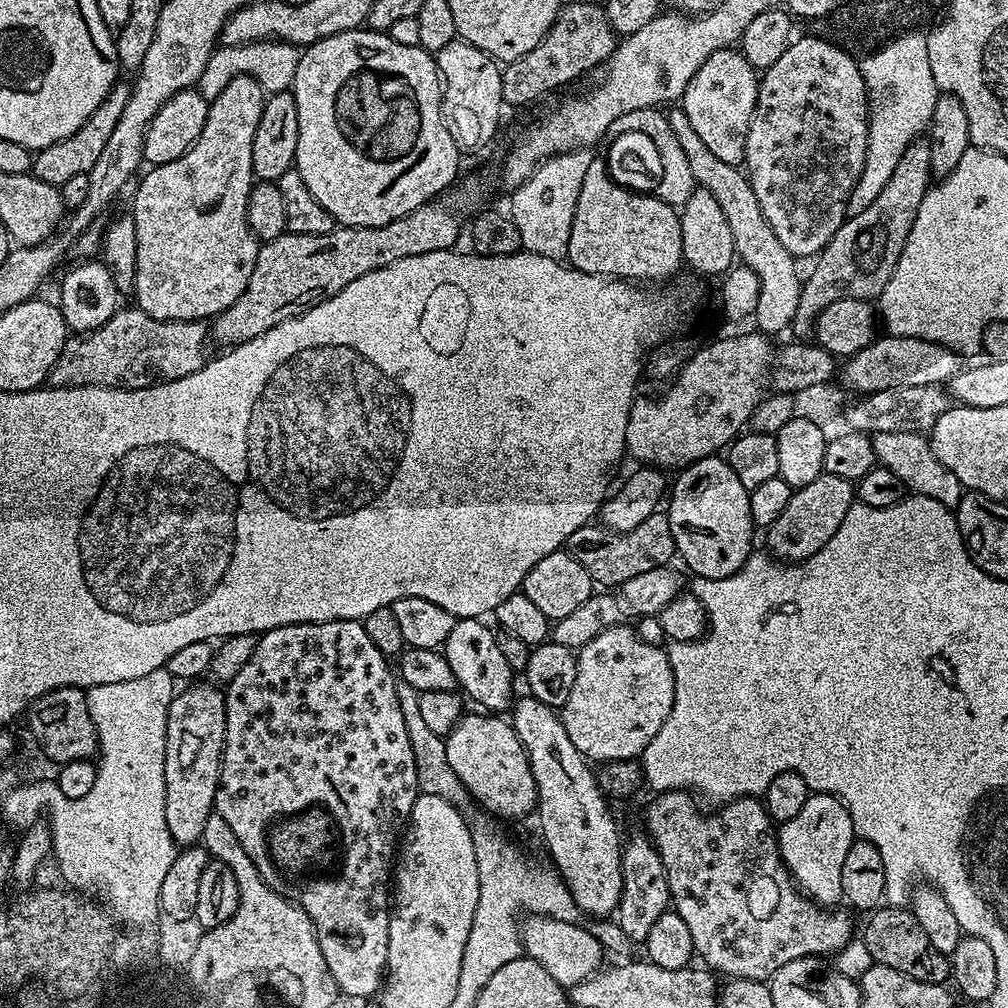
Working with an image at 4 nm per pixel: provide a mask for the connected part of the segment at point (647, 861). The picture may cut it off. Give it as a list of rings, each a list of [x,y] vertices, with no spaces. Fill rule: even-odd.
[[[643,835],[632,836],[623,841],[620,849],[622,862],[622,894],[614,913],[614,921],[628,940],[643,945],[648,939],[654,922],[669,911],[672,895],[668,885],[668,872],[662,866],[662,858]]]

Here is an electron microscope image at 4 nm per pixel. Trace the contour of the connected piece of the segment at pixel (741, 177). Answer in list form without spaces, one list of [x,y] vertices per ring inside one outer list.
[[[676,106],[671,111],[667,113],[670,130],[674,130],[674,138],[678,138],[678,143],[686,153],[686,159],[690,161],[690,174],[694,174],[699,187],[714,194],[726,223],[730,225],[730,235],[734,238],[737,257],[746,262],[760,280],[757,308],[754,313],[755,327],[765,334],[787,329],[794,318],[794,310],[798,310],[802,283],[802,272],[796,269],[797,257],[791,256],[786,246],[776,241],[772,232],[767,230],[752,232],[752,224],[758,226],[764,224],[764,215],[762,206],[758,206],[758,198],[754,198],[754,190],[747,175],[737,165],[722,162],[722,158],[716,157],[707,148],[706,142],[702,142],[701,136],[694,131],[694,126],[690,126],[690,118],[686,118],[683,107]]]

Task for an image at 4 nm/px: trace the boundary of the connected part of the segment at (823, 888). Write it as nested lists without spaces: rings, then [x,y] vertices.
[[[828,792],[811,793],[798,818],[790,818],[785,824],[779,825],[776,837],[780,857],[784,859],[784,865],[788,867],[792,879],[808,899],[821,906],[836,906],[841,903],[844,894],[842,866],[855,839],[857,834],[854,822],[846,806],[838,796],[831,796]]]

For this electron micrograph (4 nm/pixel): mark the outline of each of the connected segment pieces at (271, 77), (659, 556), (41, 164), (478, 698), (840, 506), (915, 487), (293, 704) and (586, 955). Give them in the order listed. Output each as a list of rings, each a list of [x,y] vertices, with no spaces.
[[[259,40],[253,44],[238,46],[225,44],[217,47],[212,53],[210,62],[206,62],[206,70],[202,70],[198,91],[202,94],[202,98],[210,102],[218,98],[222,90],[226,90],[226,82],[239,76],[253,76],[268,94],[289,91],[294,82],[294,74],[298,70],[300,54],[301,49],[297,45],[288,44],[284,40]]]
[[[663,511],[650,514],[639,526],[629,532],[612,532],[596,522],[583,524],[574,534],[570,534],[566,550],[592,575],[593,581],[600,586],[619,586],[630,582],[646,570],[663,568],[673,563],[677,555],[674,534],[670,534],[670,522]]]
[[[127,83],[115,84],[110,94],[106,94],[102,106],[98,106],[98,110],[94,110],[94,114],[90,114],[90,118],[86,118],[86,122],[82,122],[82,126],[78,126],[74,134],[70,134],[70,138],[62,138],[62,142],[54,142],[54,146],[46,146],[35,153],[31,175],[47,184],[59,186],[68,179],[75,178],[77,174],[88,174],[94,162],[98,162],[102,155],[102,149],[110,139],[114,126],[118,126],[118,118],[122,118],[122,110],[126,110],[126,102],[130,102],[131,93],[132,89]]]
[[[480,618],[457,619],[454,630],[450,630],[450,638],[446,638],[442,651],[446,662],[450,662],[450,670],[454,670],[459,691],[468,700],[470,698],[476,703],[473,705],[492,714],[504,714],[514,704],[514,695],[512,696],[514,673],[510,662],[506,662],[502,650],[498,650],[497,633],[491,632],[484,623],[485,621]]]
[[[824,472],[810,486],[795,489],[786,502],[786,510],[782,510],[775,522],[766,529],[768,536],[767,551],[781,562],[799,562],[809,560],[842,526],[842,518],[846,518],[846,510],[854,503],[854,484],[846,478],[838,478],[834,474]]]
[[[877,432],[871,441],[877,465],[898,474],[909,493],[934,498],[934,502],[942,502],[942,506],[953,510],[958,506],[966,489],[951,470],[946,470],[946,466],[938,462],[927,435],[919,432]]]
[[[335,620],[334,622],[310,622],[309,624],[291,624],[290,626],[278,626],[274,630],[263,633],[257,639],[254,654],[250,654],[250,662],[246,662],[246,666],[242,666],[242,670],[238,670],[238,674],[234,674],[234,678],[227,681],[226,691],[224,692],[224,705],[226,706],[226,734],[224,735],[224,753],[222,754],[222,762],[220,763],[220,785],[216,791],[215,812],[222,818],[226,818],[226,823],[230,825],[230,830],[234,830],[234,834],[238,837],[238,842],[242,842],[242,850],[250,858],[250,862],[254,862],[254,866],[258,870],[258,874],[266,882],[266,886],[270,886],[279,896],[285,896],[288,900],[293,900],[296,905],[312,919],[312,925],[316,931],[318,938],[318,946],[322,950],[322,958],[326,958],[326,966],[330,970],[330,974],[334,978],[337,989],[341,993],[344,992],[348,996],[372,996],[375,997],[381,991],[382,981],[386,976],[388,967],[388,943],[390,942],[390,930],[388,929],[388,917],[390,915],[390,881],[394,876],[394,857],[398,852],[398,841],[401,839],[402,833],[405,831],[408,823],[408,815],[414,806],[417,796],[420,795],[420,776],[421,769],[416,764],[416,751],[414,747],[414,736],[408,732],[410,726],[406,722],[406,718],[402,718],[402,706],[398,706],[398,694],[396,693],[396,681],[394,677],[394,668],[389,661],[380,653],[378,646],[374,646],[374,642],[370,642],[370,638],[366,635],[363,623],[358,620]]]
[[[529,915],[520,930],[523,955],[541,964],[546,974],[550,974],[550,978],[554,978],[554,982],[558,982],[565,990],[572,989],[595,972],[601,971],[605,963],[599,942],[586,929],[580,927],[579,923],[571,924],[549,916]]]

